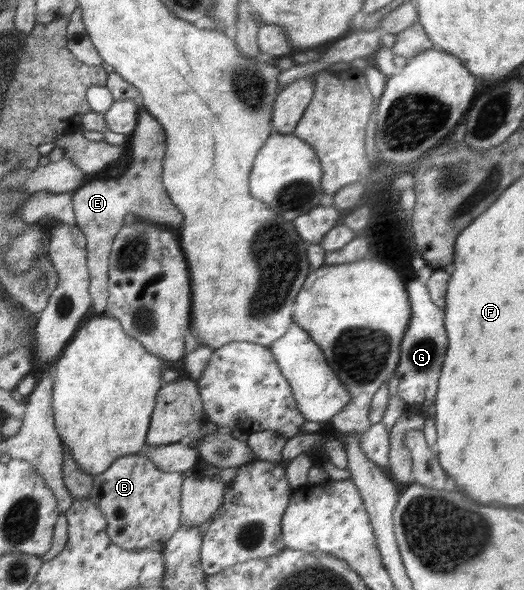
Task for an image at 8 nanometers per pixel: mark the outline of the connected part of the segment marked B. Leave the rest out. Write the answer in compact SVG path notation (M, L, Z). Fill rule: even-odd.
M143 453L128 454L114 461L93 480L88 498L107 518L112 542L125 550L155 549L162 552L168 538L181 526L182 474L168 473L155 466Z

